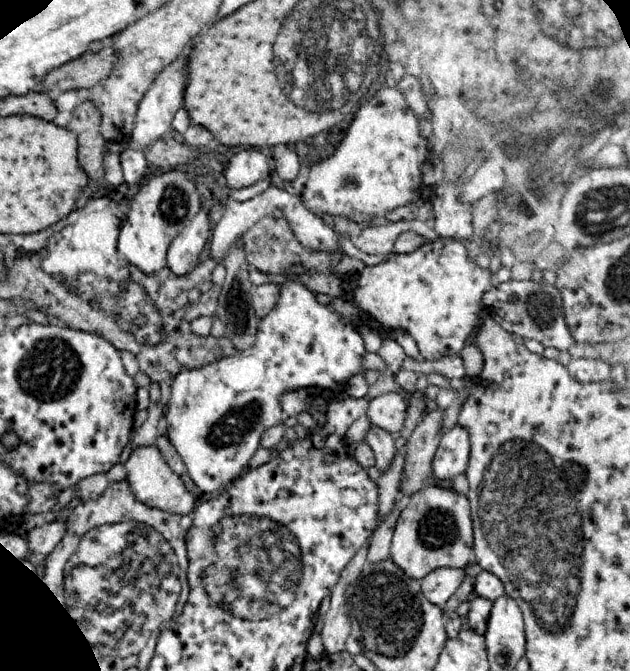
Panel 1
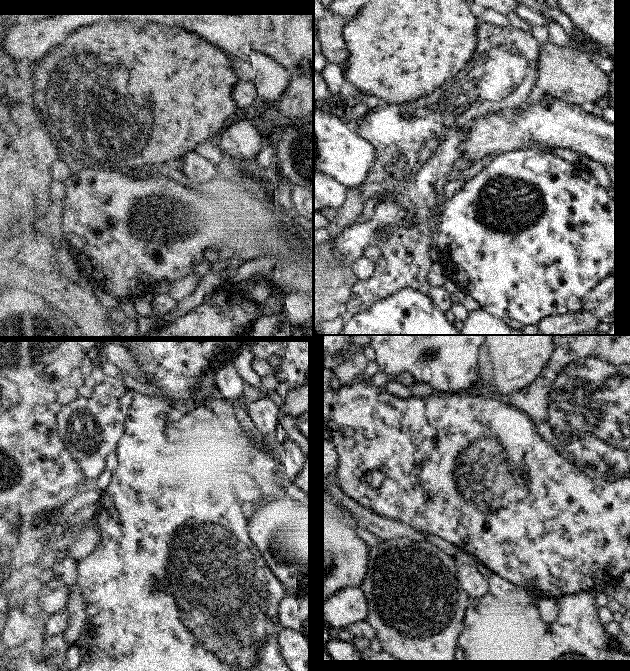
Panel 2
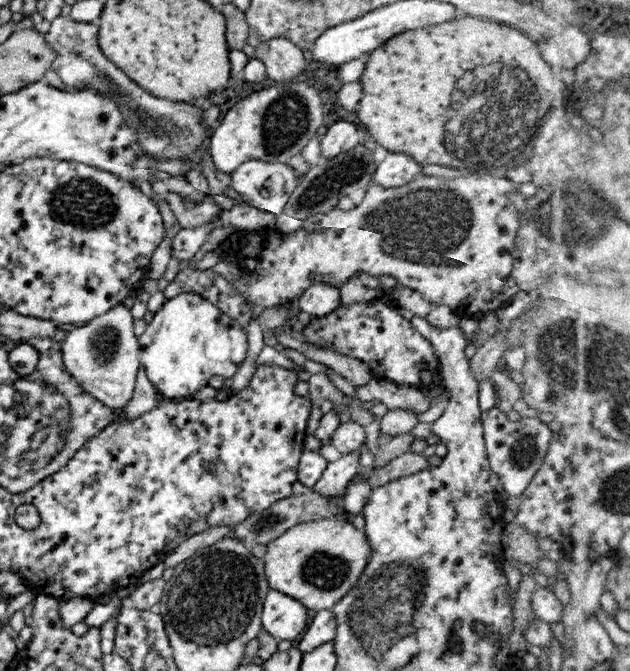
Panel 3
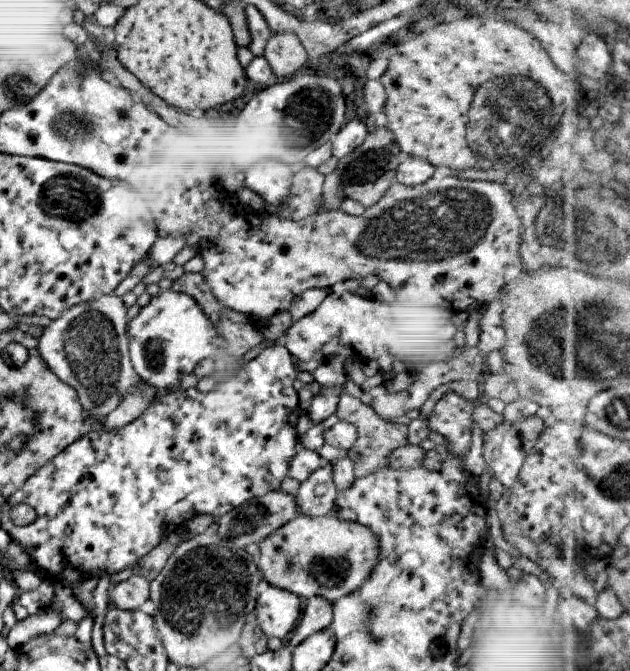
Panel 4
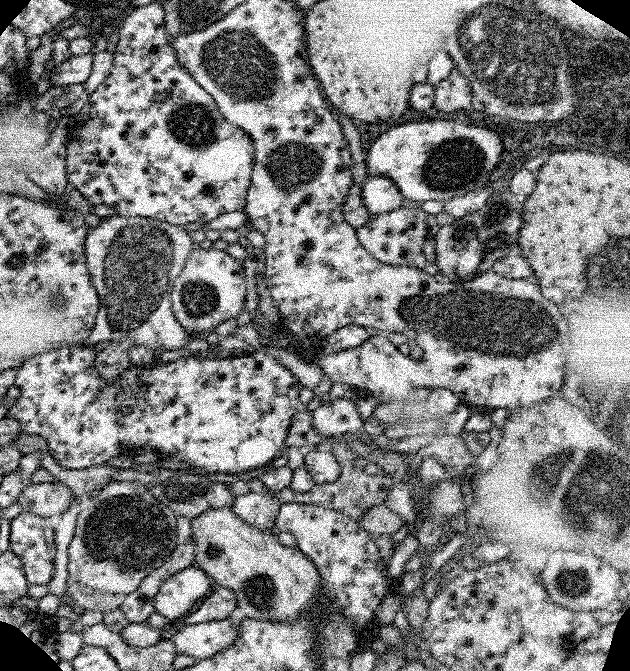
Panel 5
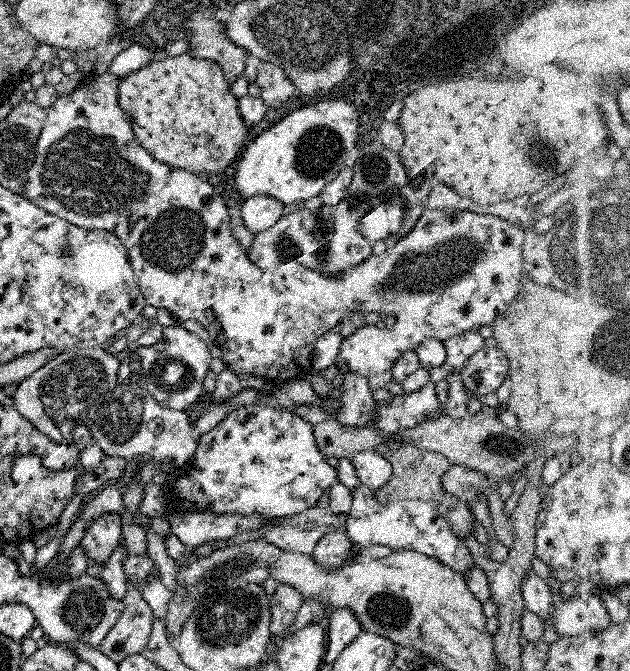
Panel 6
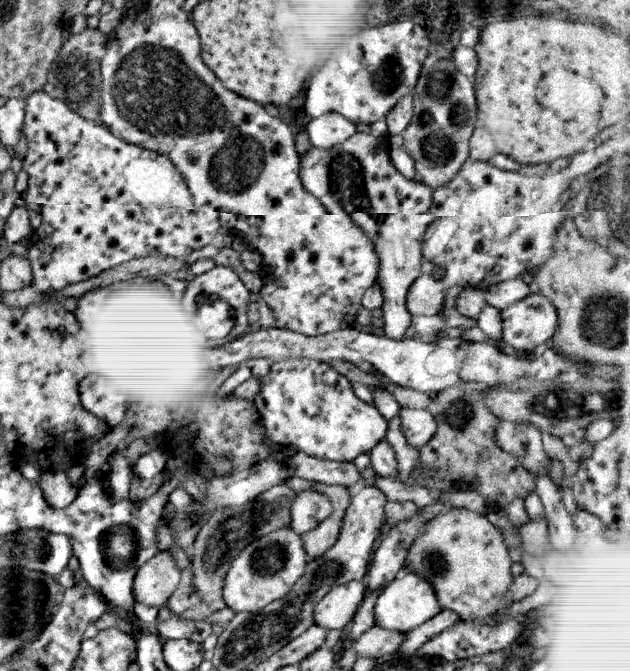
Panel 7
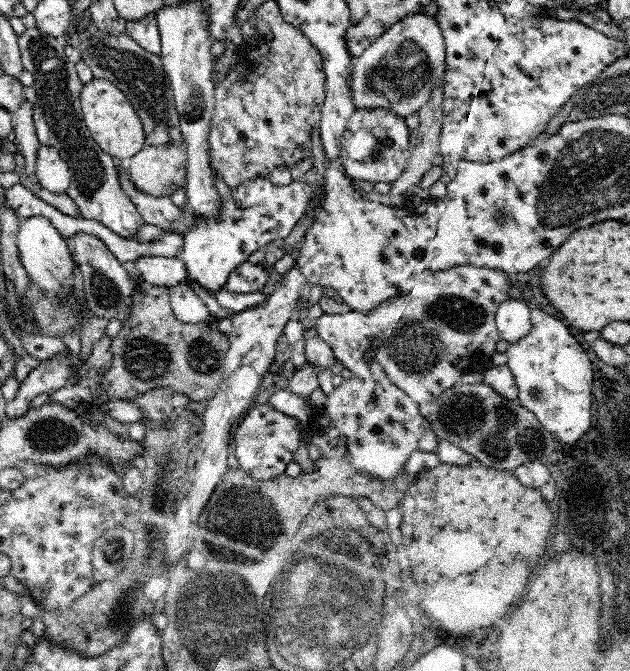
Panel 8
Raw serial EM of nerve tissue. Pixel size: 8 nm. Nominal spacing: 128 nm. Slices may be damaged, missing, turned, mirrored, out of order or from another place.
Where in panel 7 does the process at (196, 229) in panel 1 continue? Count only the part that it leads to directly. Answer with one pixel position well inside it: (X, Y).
(330, 128)

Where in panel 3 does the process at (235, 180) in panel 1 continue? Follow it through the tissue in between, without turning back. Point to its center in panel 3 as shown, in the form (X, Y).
(342, 136)

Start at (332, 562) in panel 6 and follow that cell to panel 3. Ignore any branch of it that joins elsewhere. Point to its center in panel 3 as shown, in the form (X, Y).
(332, 484)

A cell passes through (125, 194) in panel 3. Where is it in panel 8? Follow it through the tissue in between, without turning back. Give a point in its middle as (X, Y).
(514, 63)

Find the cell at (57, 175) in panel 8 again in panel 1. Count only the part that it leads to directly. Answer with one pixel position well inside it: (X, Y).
(439, 585)

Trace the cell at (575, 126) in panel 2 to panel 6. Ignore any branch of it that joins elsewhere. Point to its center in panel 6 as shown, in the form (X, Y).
(458, 270)

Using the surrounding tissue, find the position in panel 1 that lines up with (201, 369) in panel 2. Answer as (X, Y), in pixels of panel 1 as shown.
(408, 331)

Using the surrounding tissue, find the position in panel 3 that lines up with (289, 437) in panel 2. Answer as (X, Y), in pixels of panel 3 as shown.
(320, 428)

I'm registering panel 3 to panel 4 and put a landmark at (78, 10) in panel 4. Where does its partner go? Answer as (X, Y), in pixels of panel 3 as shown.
(67, 6)

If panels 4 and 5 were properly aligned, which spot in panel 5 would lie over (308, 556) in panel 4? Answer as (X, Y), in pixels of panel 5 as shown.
(228, 553)

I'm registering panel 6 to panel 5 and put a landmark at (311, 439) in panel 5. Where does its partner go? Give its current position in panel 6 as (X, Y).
(341, 448)

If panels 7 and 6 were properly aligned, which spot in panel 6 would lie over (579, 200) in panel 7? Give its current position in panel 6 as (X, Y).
(548, 244)

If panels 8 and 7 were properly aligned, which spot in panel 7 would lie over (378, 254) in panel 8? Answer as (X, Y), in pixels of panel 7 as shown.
(310, 271)

